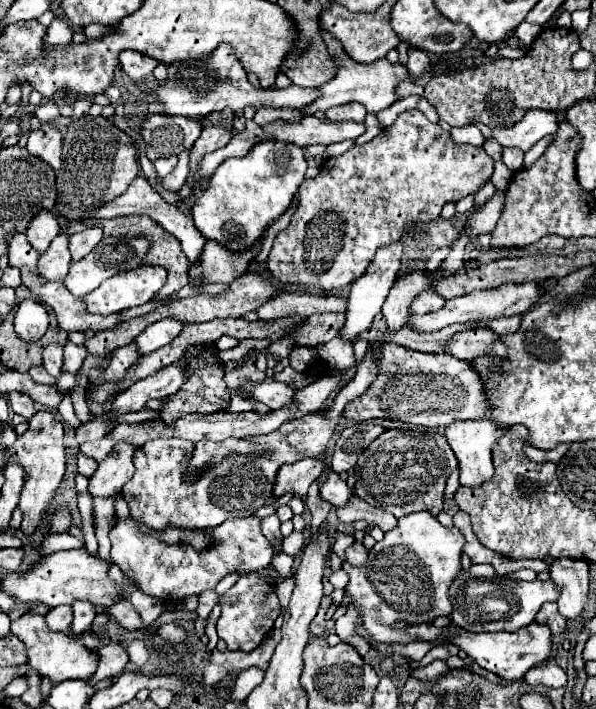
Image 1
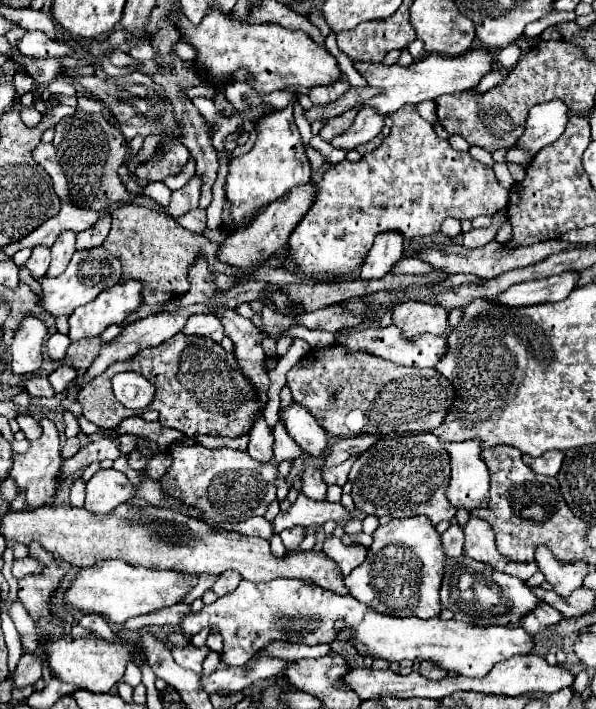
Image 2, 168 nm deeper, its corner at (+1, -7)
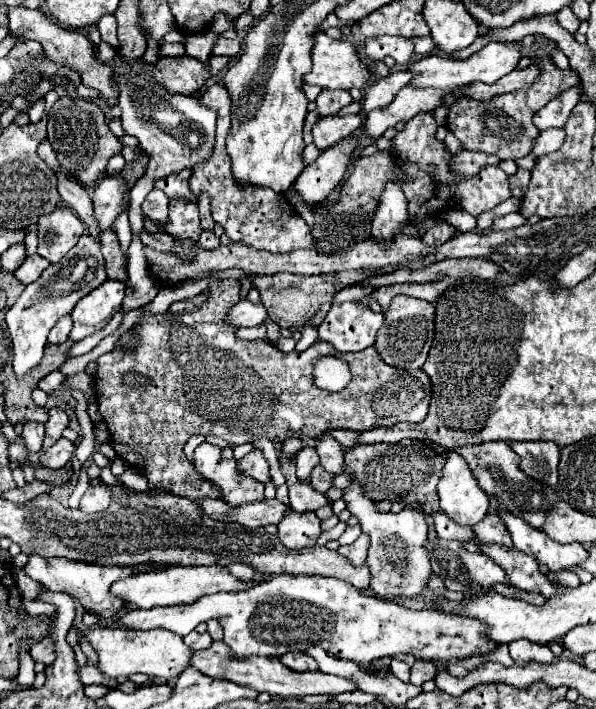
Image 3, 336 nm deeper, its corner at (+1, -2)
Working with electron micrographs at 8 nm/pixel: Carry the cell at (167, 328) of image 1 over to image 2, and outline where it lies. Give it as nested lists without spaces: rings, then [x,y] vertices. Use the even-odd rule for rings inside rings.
[[[197,313],[197,315],[189,317],[189,321],[187,321],[185,329],[181,329],[181,333],[189,335],[189,337],[193,337],[193,335],[209,337],[215,343],[219,343],[225,337],[221,321],[213,315],[205,315],[205,313]]]

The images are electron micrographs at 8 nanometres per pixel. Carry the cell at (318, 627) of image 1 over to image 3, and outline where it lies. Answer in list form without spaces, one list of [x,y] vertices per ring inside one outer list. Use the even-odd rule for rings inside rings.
[[[273,576],[267,582],[255,584],[249,590],[241,592],[217,592],[211,596],[203,596],[193,604],[179,604],[179,606],[165,606],[165,608],[149,608],[137,612],[129,610],[119,618],[119,626],[131,630],[153,630],[153,628],[167,628],[179,636],[187,636],[195,630],[195,624],[207,620],[219,620],[225,630],[225,642],[237,658],[249,656],[283,656],[287,652],[297,652],[297,648],[307,648],[311,644],[321,646],[329,656],[353,660],[361,666],[371,664],[383,656],[395,656],[399,652],[413,654],[419,660],[453,660],[453,658],[467,658],[471,654],[489,654],[497,648],[493,640],[485,636],[485,624],[473,618],[445,614],[439,610],[409,610],[395,602],[377,600],[371,596],[363,596],[351,584],[341,580],[323,578],[323,576]]]

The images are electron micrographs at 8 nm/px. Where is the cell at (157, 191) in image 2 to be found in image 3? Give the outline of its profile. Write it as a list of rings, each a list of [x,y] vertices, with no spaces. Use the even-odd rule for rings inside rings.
[[[151,190],[143,202],[143,218],[151,220],[153,224],[165,224],[167,220],[167,206],[169,198],[161,194],[161,190]]]

